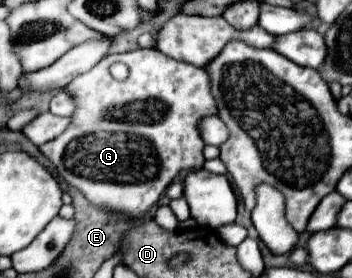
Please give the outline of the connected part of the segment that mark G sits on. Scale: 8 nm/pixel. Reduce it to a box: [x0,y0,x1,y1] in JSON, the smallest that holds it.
[40,49,216,219]

